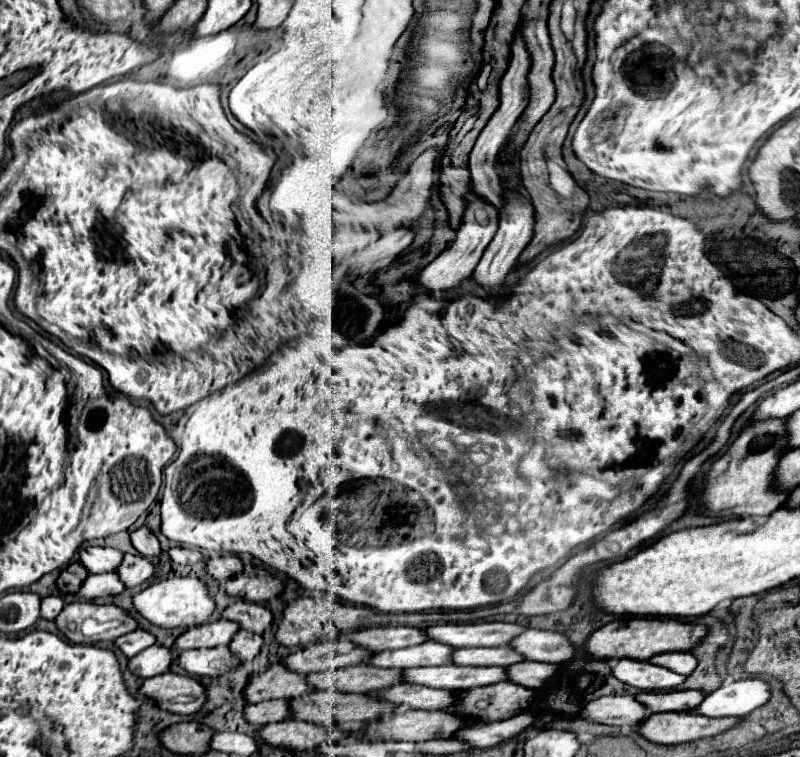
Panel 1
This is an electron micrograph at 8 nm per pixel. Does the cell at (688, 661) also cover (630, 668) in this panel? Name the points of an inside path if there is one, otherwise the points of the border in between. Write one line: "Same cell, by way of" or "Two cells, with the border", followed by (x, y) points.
Two cells, with the border (650, 660), (652, 663), (658, 664), (660, 667), (667, 667), (668, 669), (670, 669), (670, 671), (675, 671), (676, 673), (689, 676)

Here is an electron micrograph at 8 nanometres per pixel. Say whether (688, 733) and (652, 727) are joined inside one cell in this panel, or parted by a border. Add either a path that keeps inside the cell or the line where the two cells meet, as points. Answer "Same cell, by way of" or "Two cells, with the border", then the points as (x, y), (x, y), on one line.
Same cell, by way of (670, 729)

